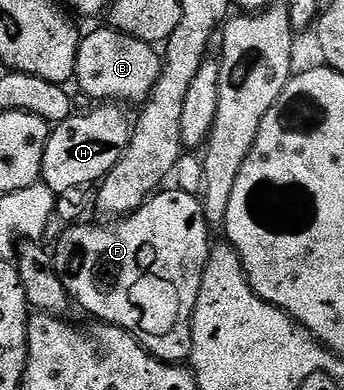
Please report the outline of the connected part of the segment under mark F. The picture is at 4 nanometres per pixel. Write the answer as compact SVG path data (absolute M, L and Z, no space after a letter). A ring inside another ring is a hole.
M160 190L151 197L147 203L143 204L137 211L129 216L116 219L114 222L103 222L107 224L91 224L92 222L80 222L60 231L58 239L54 241L53 255L55 257L55 269L65 286L65 290L72 296L74 303L79 304L91 316L96 316L96 321L104 324L113 324L117 328L124 328L130 332L139 345L144 350L156 356L158 360L163 360L169 365L175 366L186 361L191 354L191 319L197 306L197 294L201 290L201 278L205 274L205 266L211 257L213 239L211 240L212 225L207 222L207 215L203 213L203 201L196 193L174 190L167 192Z

